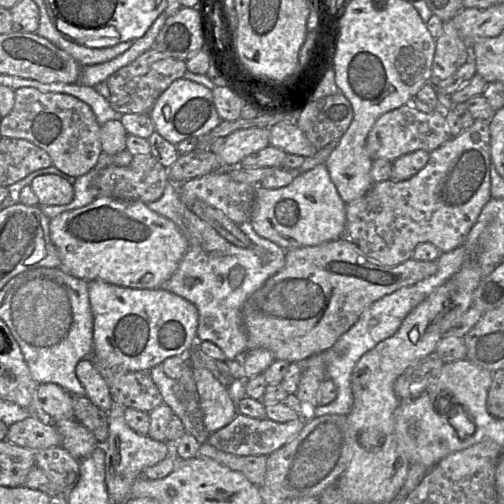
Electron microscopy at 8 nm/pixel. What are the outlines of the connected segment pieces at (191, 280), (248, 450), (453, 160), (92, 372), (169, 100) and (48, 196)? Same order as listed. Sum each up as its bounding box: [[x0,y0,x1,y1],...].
[[146,180,286,359],[206,413,306,456],[344,119,491,266],[76,358,113,412],[149,78,222,146],[29,174,74,206]]

